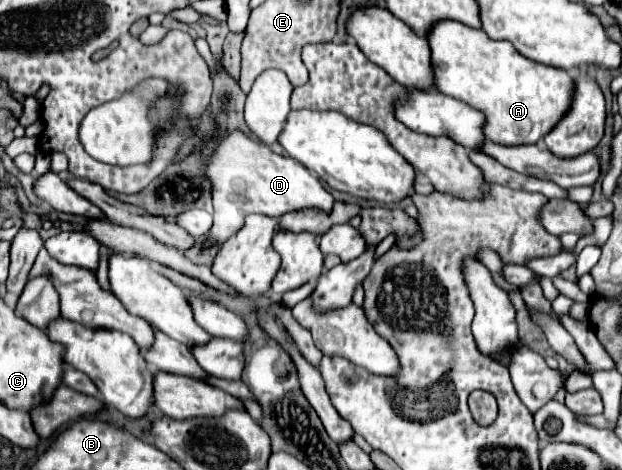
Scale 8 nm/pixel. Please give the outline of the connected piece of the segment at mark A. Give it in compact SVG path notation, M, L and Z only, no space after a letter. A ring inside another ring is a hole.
M441 21L429 29L429 47L433 63L433 87L451 95L485 115L485 139L501 145L529 145L539 143L555 123L565 115L573 97L573 77L557 67L535 63L517 53L509 41L491 41L481 29L463 27L457 21Z

